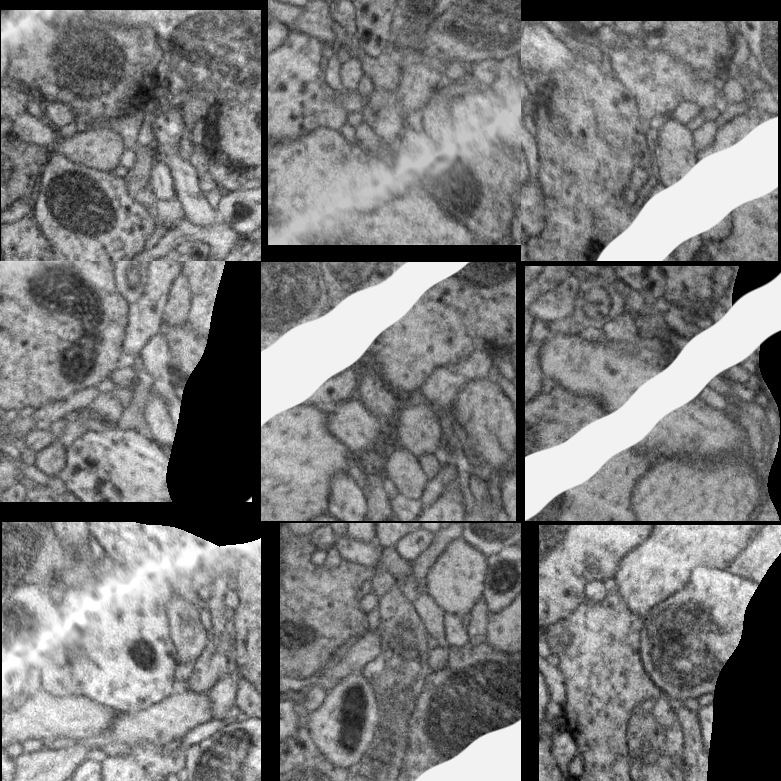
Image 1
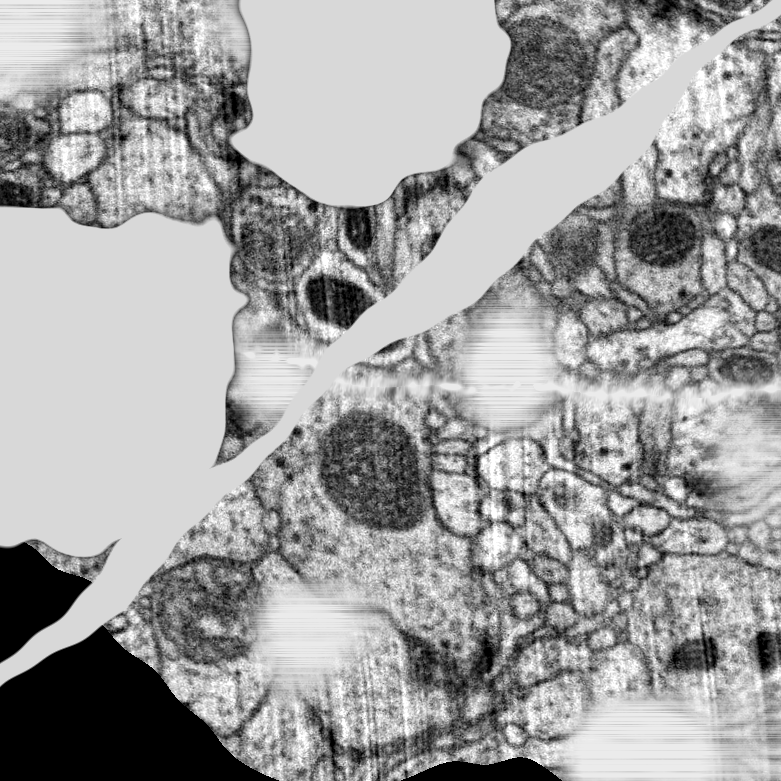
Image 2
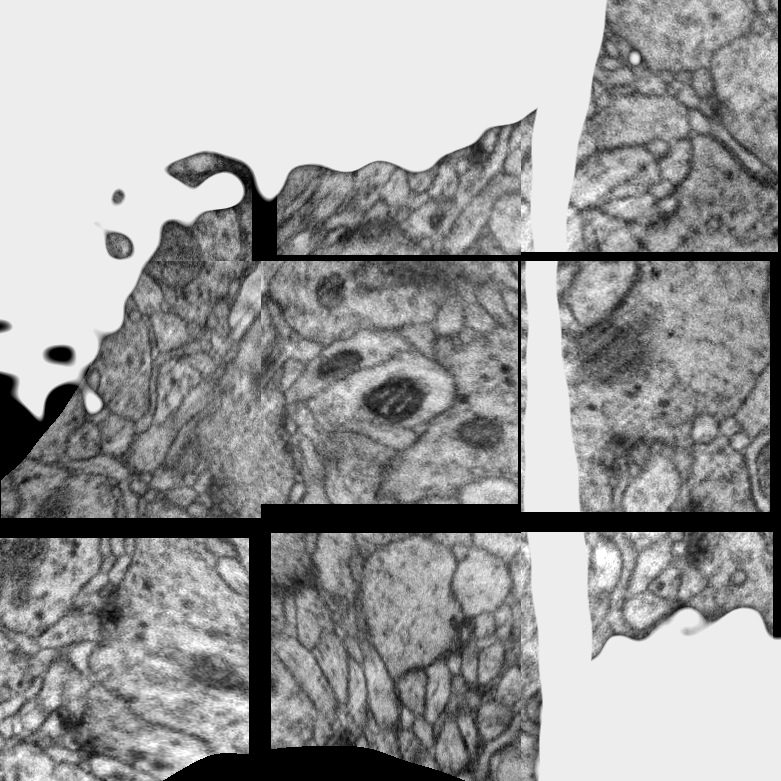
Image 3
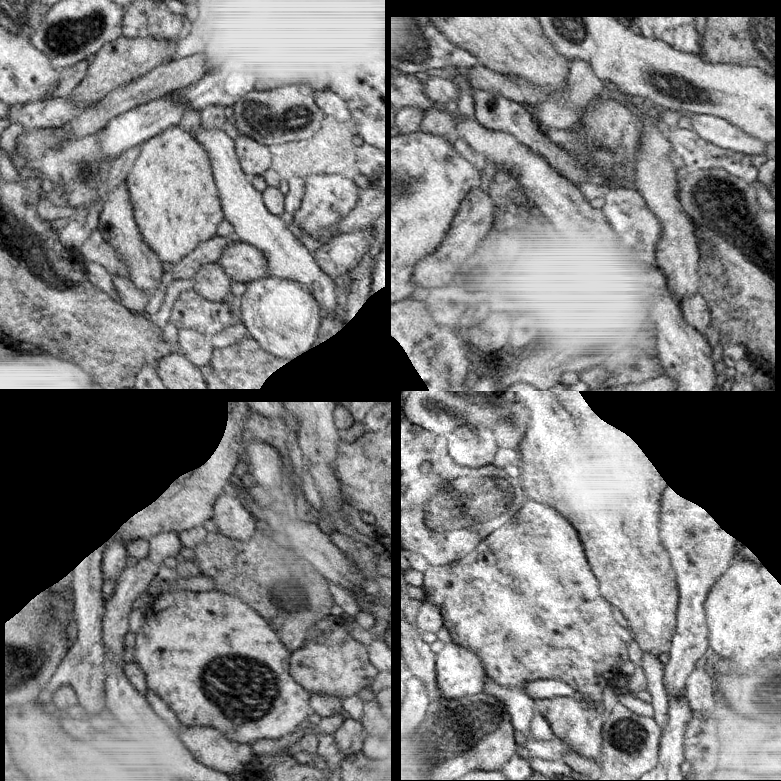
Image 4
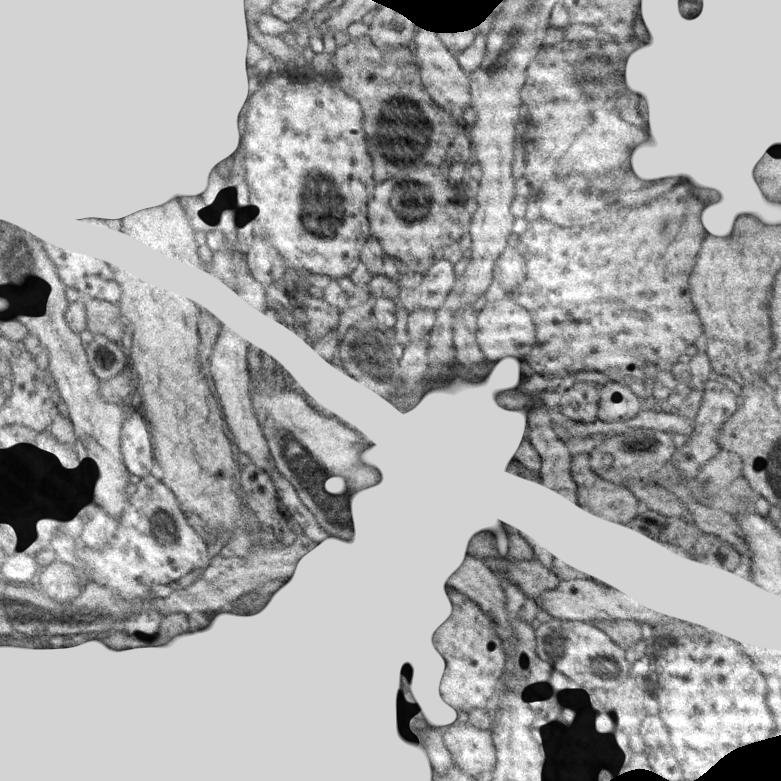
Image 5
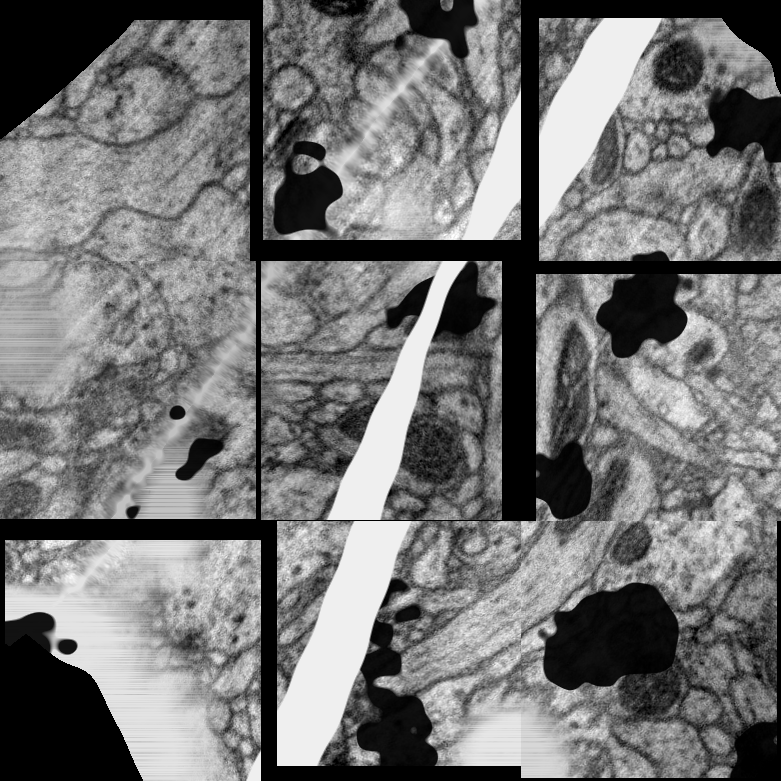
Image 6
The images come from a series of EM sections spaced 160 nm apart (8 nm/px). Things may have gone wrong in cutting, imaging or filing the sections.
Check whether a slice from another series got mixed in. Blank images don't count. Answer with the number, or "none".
none

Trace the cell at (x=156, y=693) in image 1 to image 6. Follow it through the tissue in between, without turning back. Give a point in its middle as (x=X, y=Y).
(x=248, y=562)

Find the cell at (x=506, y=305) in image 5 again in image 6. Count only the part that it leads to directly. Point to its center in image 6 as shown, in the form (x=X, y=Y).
(x=277, y=318)

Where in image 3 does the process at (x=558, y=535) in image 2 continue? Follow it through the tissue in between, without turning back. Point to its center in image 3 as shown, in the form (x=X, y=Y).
(x=621, y=174)

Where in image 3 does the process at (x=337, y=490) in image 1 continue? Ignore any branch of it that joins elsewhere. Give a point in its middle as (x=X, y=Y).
(x=438, y=684)

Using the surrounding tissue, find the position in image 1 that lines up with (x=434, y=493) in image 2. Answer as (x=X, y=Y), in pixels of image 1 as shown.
(x=506, y=651)

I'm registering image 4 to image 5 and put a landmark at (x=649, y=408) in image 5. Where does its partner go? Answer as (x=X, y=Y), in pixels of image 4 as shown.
(x=620, y=696)

